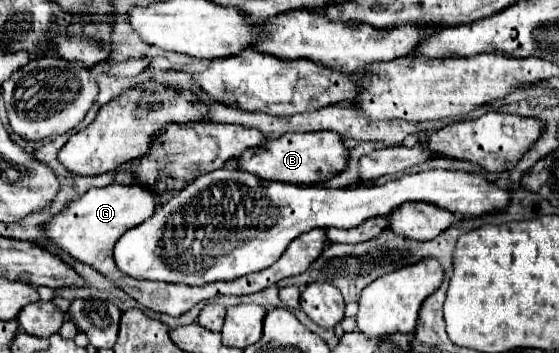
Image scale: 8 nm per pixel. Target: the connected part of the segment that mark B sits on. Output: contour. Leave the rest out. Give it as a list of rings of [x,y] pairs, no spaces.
[[[319,130],[313,134],[283,134],[277,140],[267,140],[265,146],[245,150],[239,158],[239,168],[247,170],[263,180],[281,180],[289,184],[317,184],[333,178],[339,170],[345,170],[349,162],[349,148],[339,134],[331,130]]]

